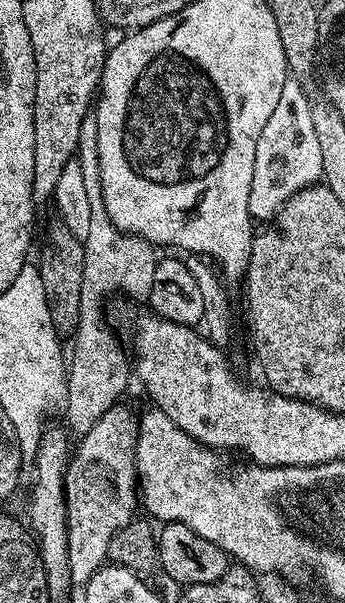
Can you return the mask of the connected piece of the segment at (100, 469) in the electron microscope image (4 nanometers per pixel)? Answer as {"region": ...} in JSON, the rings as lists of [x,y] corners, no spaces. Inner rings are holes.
{"region":[[[123,407],[107,411],[92,427],[81,434],[82,441],[73,446],[70,459],[66,463],[66,519],[69,584],[85,587],[97,569],[102,568],[107,560],[106,552],[112,543],[112,535],[120,531],[129,521],[135,520],[134,508],[140,505],[138,488],[138,468],[134,462],[134,445],[138,442],[138,417],[130,414]]]}

